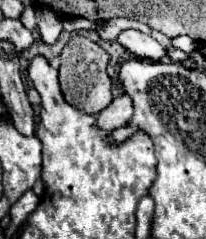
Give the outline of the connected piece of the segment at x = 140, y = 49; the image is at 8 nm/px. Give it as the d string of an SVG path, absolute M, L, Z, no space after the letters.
M123 30L123 32L119 32L117 42L123 48L127 48L131 54L141 58L141 60L159 62L159 60L167 58L167 54L161 48L161 44L155 38L151 38L149 34L143 34L139 30Z

